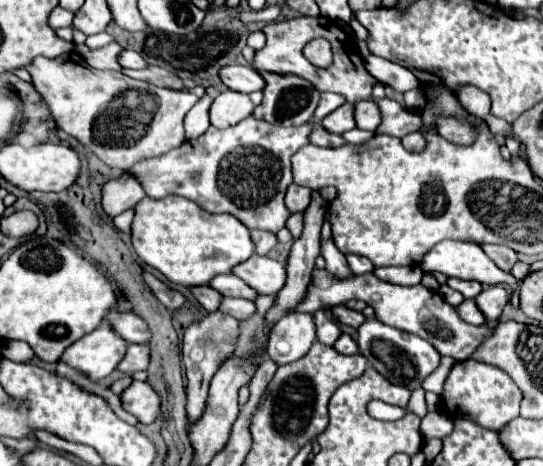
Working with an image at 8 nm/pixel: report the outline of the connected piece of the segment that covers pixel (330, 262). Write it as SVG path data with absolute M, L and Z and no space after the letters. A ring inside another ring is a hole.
M327 239L321 243L321 255L325 259L325 269L329 273L333 273L335 277L347 277L351 275L349 267L347 267L347 261L345 261L345 255L335 247L333 239Z

